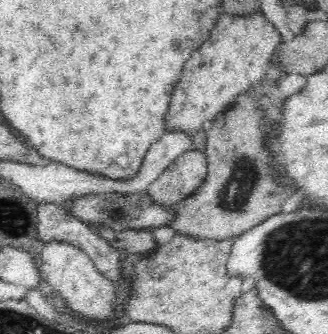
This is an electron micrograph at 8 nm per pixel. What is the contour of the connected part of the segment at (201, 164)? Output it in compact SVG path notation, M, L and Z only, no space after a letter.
M192 148L173 160L166 171L148 186L147 195L165 206L193 195L208 175L206 154Z

